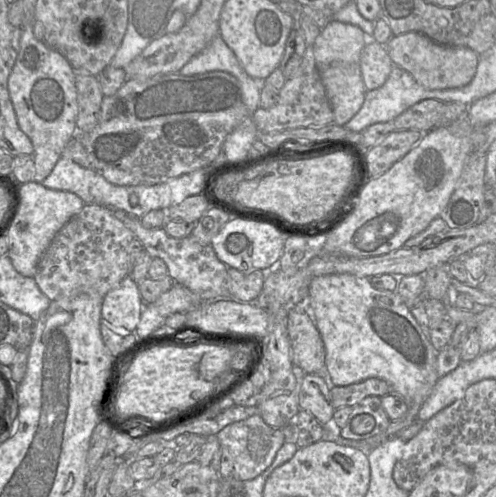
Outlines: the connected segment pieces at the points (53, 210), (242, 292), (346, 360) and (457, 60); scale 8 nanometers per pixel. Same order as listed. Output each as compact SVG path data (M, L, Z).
M10 174L5 177L11 184L15 198L13 218L7 230L8 252L15 270L25 277L34 277L43 253L55 235L76 214L85 203L74 193L52 190L39 182L20 184Z
M227 267L227 294L242 302L252 301L262 292L264 279L265 273L261 270L242 273Z
M331 274L314 278L308 288L308 296L304 303L304 312L313 320L323 341L325 349L325 367L335 386L348 386L361 382L368 378L380 378L388 382L395 393L404 398L408 403L423 403L430 395L432 389L439 380L436 369L437 351L434 349L428 337L428 330L423 329L410 309L405 305L401 297L396 292L377 290L372 287L369 278L357 277L351 274Z
M418 32L393 35L385 44L394 65L410 73L429 90L444 90L466 86L474 78L479 55L463 46L444 46Z

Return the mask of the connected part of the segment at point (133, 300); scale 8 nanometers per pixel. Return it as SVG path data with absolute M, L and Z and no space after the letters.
M126 276L118 287L103 297L101 317L104 323L116 331L135 332L142 309L143 300L138 284Z

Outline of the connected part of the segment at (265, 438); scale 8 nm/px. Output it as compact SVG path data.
M260 415L229 424L216 436L221 448L219 478L233 478L240 481L251 480L266 470L285 442L283 430L269 426Z

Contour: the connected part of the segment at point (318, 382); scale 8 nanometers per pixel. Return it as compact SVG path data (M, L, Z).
M305 374L299 390L299 407L312 414L322 425L333 418L330 390L316 374Z

